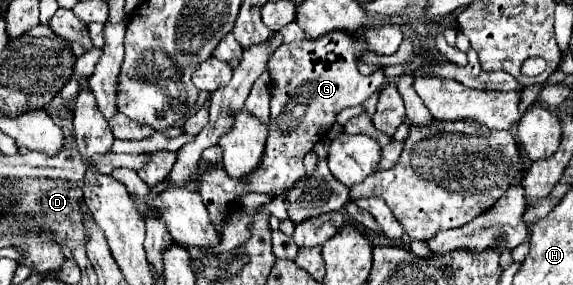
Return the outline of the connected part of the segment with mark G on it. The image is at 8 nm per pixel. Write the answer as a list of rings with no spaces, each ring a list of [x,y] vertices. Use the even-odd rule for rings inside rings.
[[[330,33],[328,37],[320,37],[320,41],[302,39],[294,43],[284,43],[282,49],[268,61],[270,75],[270,127],[268,139],[262,153],[262,161],[256,171],[246,177],[234,179],[228,177],[224,167],[210,165],[202,173],[202,181],[198,193],[202,195],[204,205],[210,211],[210,221],[216,227],[218,235],[222,225],[228,223],[232,207],[240,197],[248,193],[266,193],[270,197],[282,195],[286,189],[294,185],[300,177],[304,177],[304,155],[312,151],[314,143],[320,141],[336,121],[336,115],[352,105],[362,105],[372,93],[376,93],[384,83],[384,73],[376,71],[372,75],[358,73],[358,57],[366,51],[366,41],[356,41],[346,33]]]

